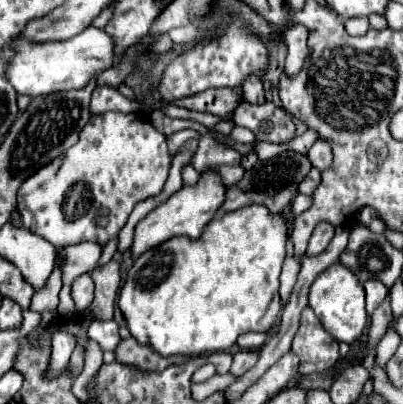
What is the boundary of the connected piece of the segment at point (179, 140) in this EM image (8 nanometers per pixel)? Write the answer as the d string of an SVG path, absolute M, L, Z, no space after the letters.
M180 130L180 132L169 136L167 138L169 153L172 154L172 156L176 156L190 138L196 138L196 132L192 132L192 130Z

